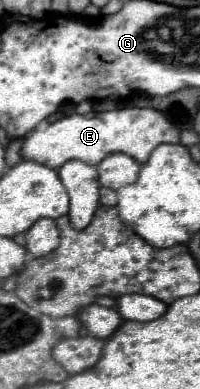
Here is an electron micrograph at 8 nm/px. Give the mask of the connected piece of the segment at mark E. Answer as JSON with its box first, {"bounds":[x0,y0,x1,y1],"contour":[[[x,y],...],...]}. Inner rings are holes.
{"bounds":[21,108,179,170],"contour":[[[119,108],[111,112],[89,112],[89,114],[69,114],[45,128],[31,130],[21,144],[21,158],[35,160],[53,170],[61,168],[69,160],[81,160],[91,166],[99,164],[105,156],[113,152],[123,152],[133,156],[139,164],[147,162],[155,146],[165,142],[179,142],[179,130],[163,116],[163,112],[153,108]]]}

